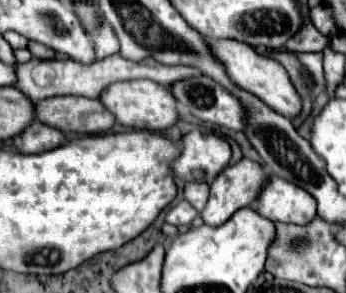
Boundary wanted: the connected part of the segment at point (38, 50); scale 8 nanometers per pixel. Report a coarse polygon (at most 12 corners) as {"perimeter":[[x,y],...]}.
{"perimeter":[[29,42],[27,48],[35,58],[67,58],[55,50]]}

